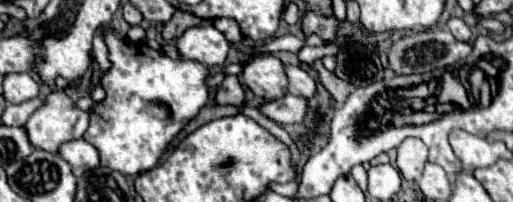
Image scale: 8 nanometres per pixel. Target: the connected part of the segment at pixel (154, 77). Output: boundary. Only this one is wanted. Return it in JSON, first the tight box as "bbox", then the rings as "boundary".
{"bbox":[85,29,207,175],"boundary":[[[101,29],[109,49],[111,69],[101,75],[107,97],[93,105],[85,141],[97,147],[101,165],[125,175],[139,175],[157,165],[169,141],[207,103],[207,67],[199,61],[173,61],[167,55],[121,39],[113,29]]]}

